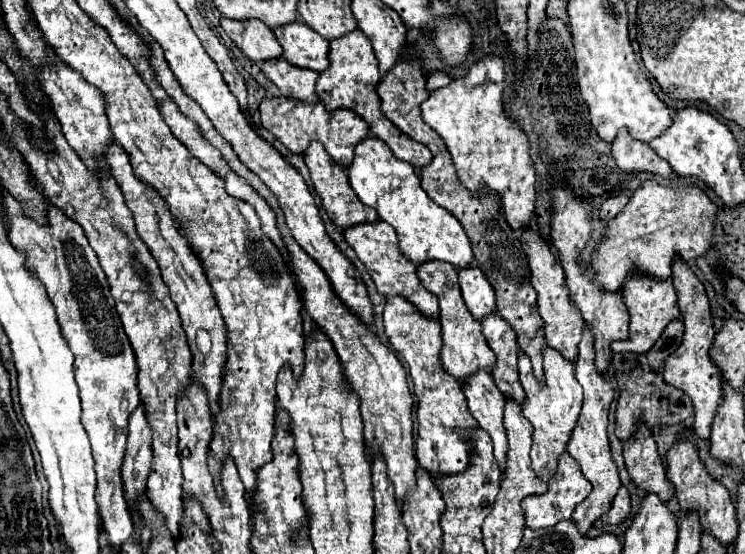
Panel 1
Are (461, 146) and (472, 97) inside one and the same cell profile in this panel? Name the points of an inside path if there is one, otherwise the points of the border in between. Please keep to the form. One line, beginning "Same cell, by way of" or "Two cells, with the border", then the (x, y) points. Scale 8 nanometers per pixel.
Same cell, by way of (463, 122)

